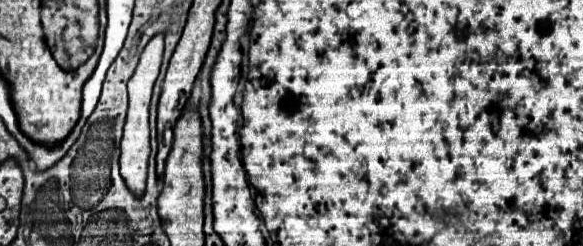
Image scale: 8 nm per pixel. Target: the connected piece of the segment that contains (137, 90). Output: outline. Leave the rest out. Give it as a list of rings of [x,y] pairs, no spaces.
[[[154,36],[148,46],[144,48],[140,62],[128,80],[128,116],[124,124],[124,136],[120,142],[120,176],[124,178],[128,190],[140,198],[146,188],[146,168],[148,168],[148,156],[150,156],[150,130],[148,130],[148,106],[152,96],[152,86],[158,78],[160,64],[162,64],[162,50],[164,50],[164,36]]]

